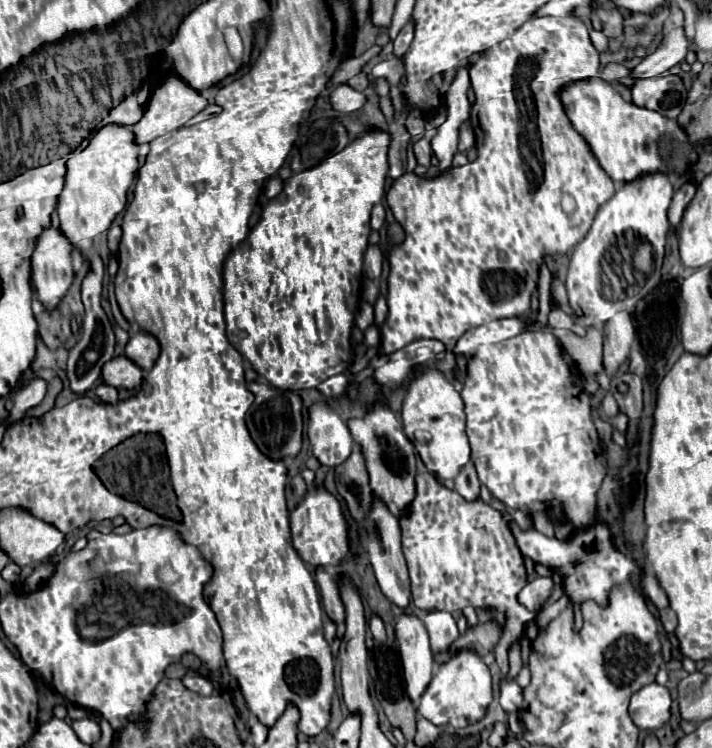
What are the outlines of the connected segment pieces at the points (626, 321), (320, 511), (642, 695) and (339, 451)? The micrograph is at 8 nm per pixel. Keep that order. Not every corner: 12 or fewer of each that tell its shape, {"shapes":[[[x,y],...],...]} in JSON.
{"shapes":[[[629,313],[605,323],[603,369],[611,377],[635,339]],[[311,489],[291,513],[299,557],[339,565],[349,525],[327,489]],[[639,689],[629,717],[641,731],[657,731],[671,717],[669,689]],[[323,401],[309,407],[307,437],[321,465],[351,455],[347,423]]]}

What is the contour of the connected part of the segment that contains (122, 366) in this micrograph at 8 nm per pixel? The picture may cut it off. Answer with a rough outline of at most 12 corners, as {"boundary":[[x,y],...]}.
{"boundary":[[125,355],[101,369],[105,385],[137,389],[143,371]]}

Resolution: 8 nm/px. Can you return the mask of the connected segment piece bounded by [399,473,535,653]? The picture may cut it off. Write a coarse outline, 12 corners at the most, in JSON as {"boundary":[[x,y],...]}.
{"boundary":[[419,473],[399,519],[415,607],[535,613],[509,523]]}

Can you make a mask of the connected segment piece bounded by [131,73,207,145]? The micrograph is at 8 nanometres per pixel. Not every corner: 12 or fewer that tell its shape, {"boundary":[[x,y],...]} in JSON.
{"boundary":[[171,73],[131,125],[139,145],[183,127],[207,99]]}

